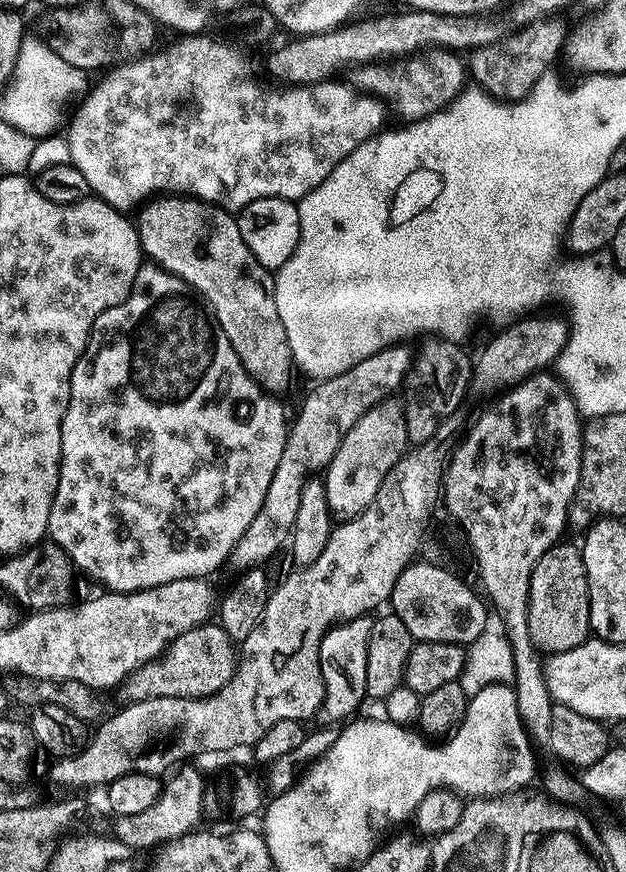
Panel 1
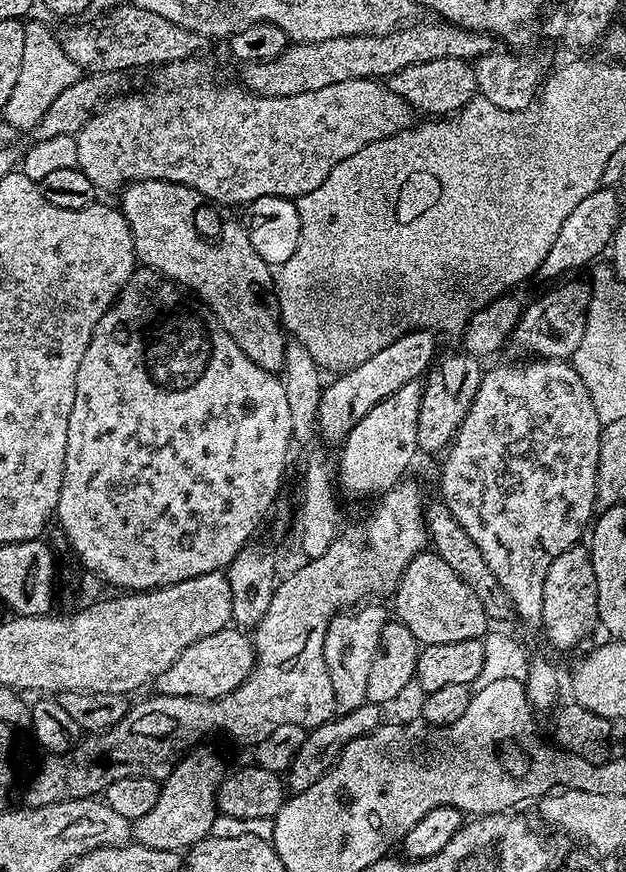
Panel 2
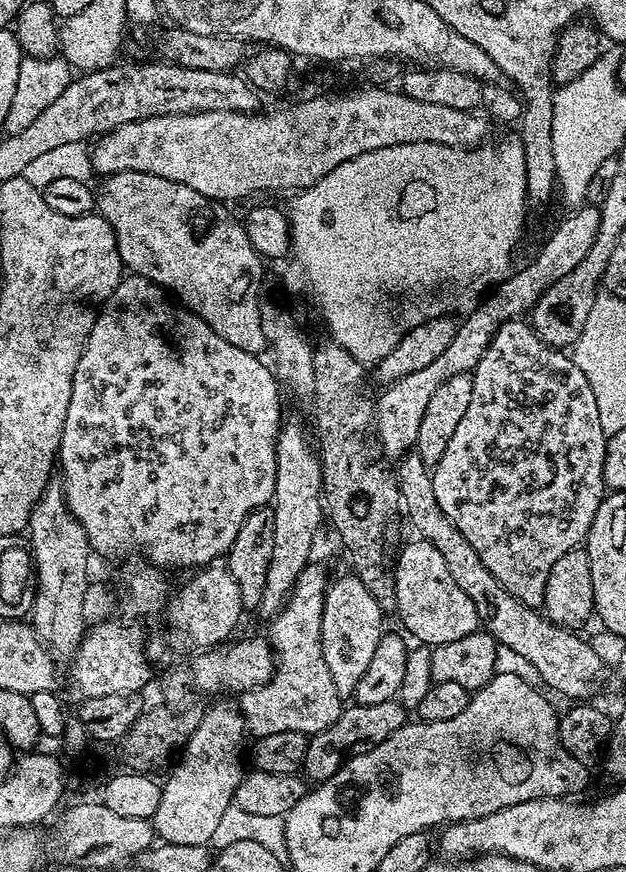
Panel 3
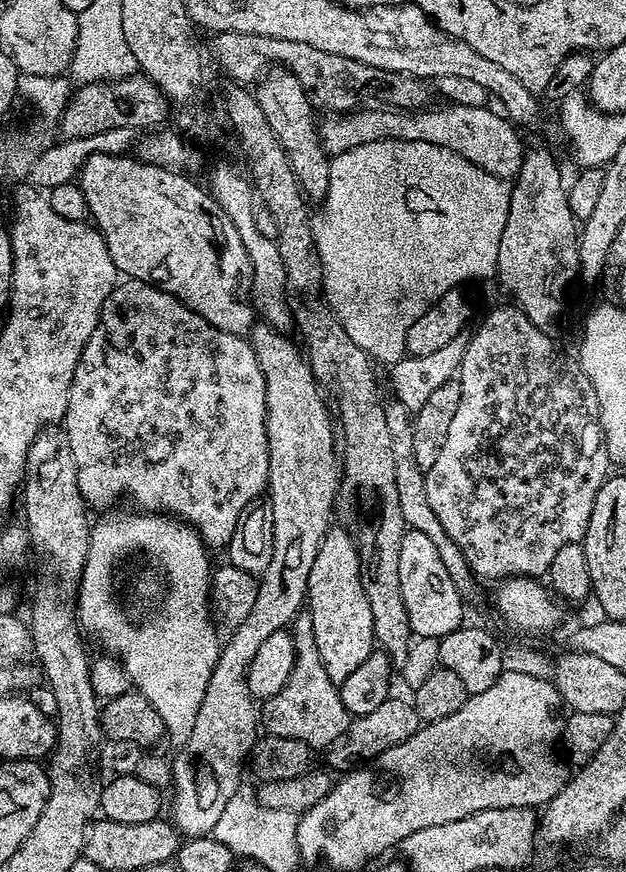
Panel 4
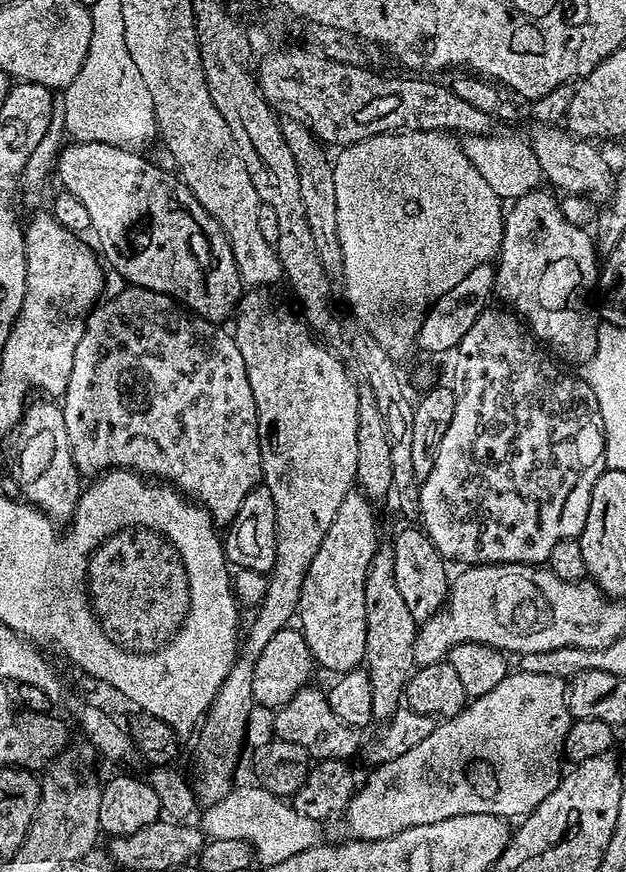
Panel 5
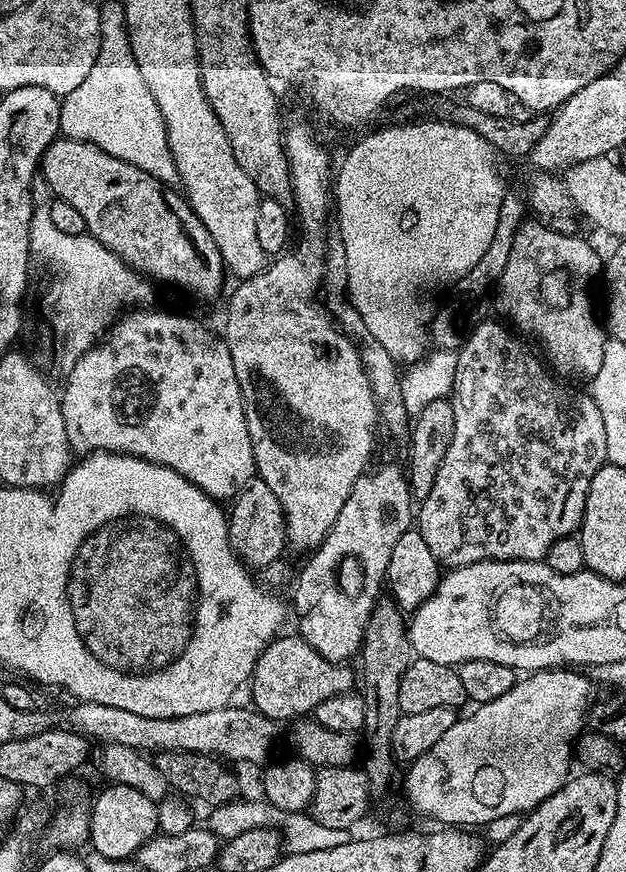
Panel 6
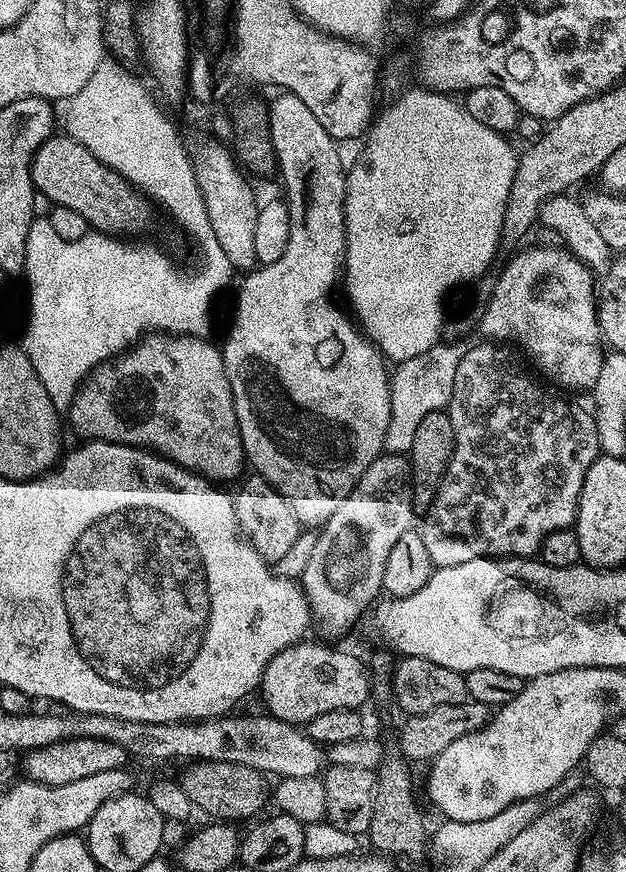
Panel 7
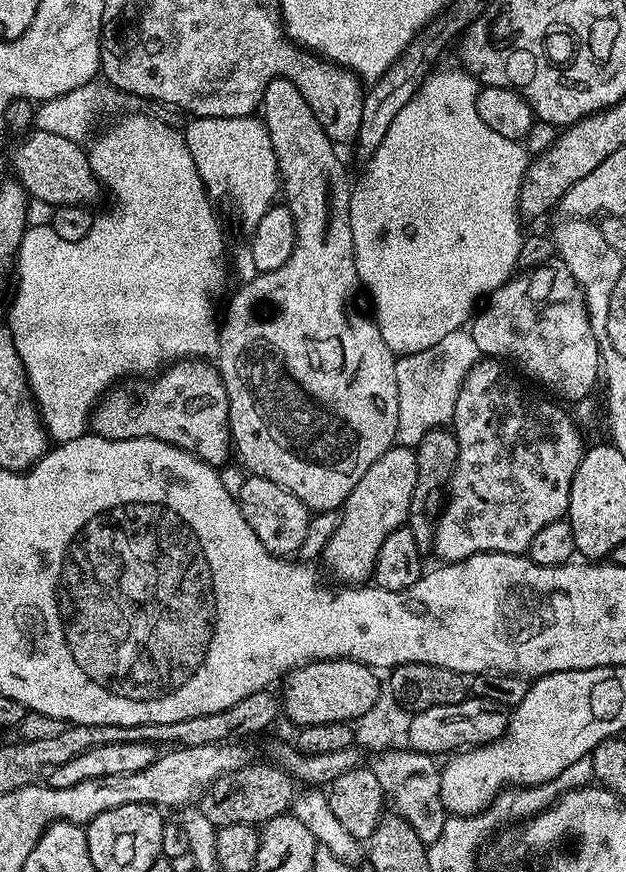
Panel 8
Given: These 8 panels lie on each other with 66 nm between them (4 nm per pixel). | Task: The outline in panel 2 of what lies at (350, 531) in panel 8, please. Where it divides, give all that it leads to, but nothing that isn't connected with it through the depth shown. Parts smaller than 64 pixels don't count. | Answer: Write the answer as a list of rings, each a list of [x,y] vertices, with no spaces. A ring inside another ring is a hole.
[[[368,602],[355,610],[345,610],[335,616],[326,630],[326,642],[324,643],[324,661],[326,670],[330,674],[330,686],[334,692],[337,713],[343,714],[354,710],[366,703],[366,682],[370,678],[370,662],[374,658],[374,650],[378,644],[378,638],[382,632],[382,626],[386,619],[386,613],[379,608],[379,603]]]

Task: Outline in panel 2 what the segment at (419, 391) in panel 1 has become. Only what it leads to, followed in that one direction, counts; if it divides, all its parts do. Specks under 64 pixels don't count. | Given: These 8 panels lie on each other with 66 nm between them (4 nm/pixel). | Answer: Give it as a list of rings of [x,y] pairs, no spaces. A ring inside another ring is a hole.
[[[463,350],[437,355],[426,373],[420,394],[418,410],[418,449],[424,452],[440,452],[451,445],[461,422],[466,418],[482,375],[481,361]]]

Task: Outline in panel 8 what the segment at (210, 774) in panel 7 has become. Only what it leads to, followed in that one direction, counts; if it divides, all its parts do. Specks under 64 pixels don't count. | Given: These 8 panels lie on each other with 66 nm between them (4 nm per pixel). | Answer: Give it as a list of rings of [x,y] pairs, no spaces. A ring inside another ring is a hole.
[[[249,762],[243,768],[217,778],[200,797],[198,807],[217,829],[233,826],[235,823],[262,826],[270,818],[285,815],[291,809],[297,795],[297,781],[283,768],[272,762],[269,764]]]

